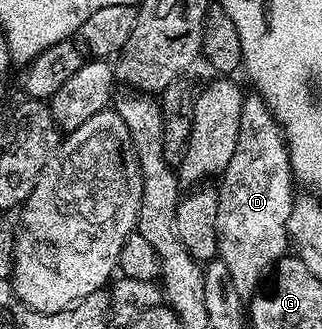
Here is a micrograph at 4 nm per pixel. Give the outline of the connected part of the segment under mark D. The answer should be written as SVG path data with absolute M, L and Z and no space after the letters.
M258 95L244 96L237 147L233 150L233 159L229 159L229 167L222 171L221 180L223 182L217 185L217 257L225 263L225 267L229 267L229 275L233 278L233 287L237 287L237 295L250 299L264 284L276 263L288 252L287 220L295 198L293 192L291 193L293 174L287 154L287 141L283 138L283 130L275 122L271 108Z

